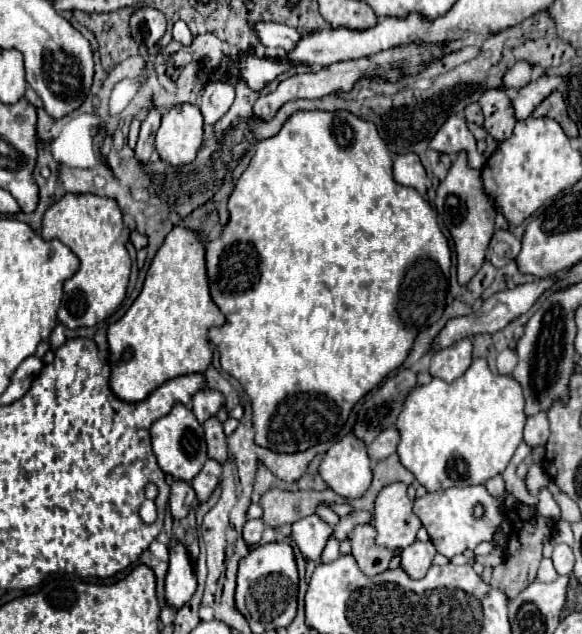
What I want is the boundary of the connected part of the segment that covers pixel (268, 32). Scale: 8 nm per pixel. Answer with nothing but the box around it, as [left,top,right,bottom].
[253,22,301,50]

